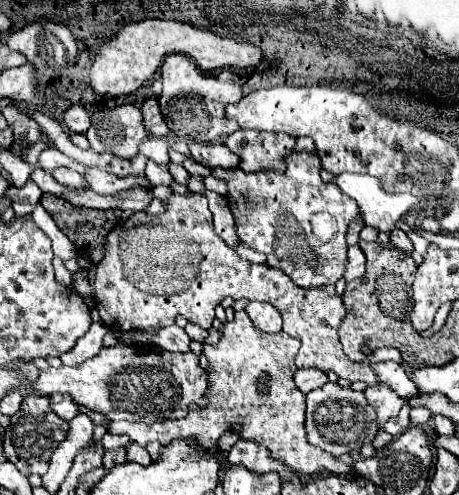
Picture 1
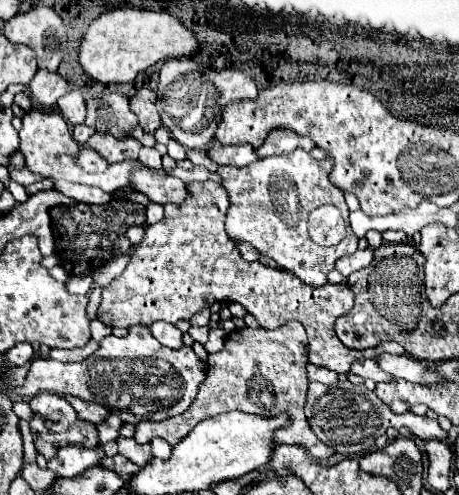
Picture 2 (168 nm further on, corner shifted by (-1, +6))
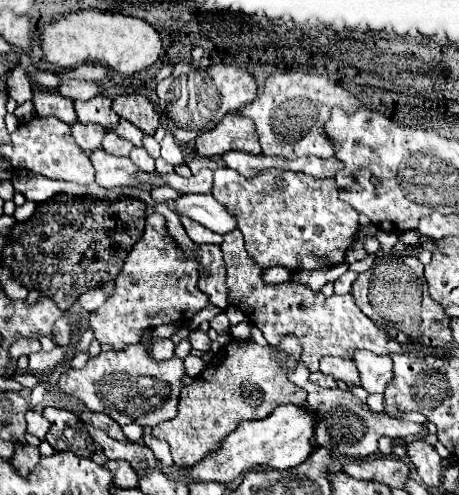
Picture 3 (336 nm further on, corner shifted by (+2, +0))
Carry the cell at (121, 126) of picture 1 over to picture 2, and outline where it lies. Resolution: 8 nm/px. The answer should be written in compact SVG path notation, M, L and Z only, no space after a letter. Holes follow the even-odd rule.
M109 93L87 101L85 125L97 131L109 131L113 137L125 137L137 125L137 117L129 109L129 99L125 95Z

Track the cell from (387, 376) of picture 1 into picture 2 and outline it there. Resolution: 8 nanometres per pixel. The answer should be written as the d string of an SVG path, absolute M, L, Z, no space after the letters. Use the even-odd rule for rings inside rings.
M359 359L351 365L351 373L363 377L363 379L373 379L375 383L381 381L389 381L393 377L387 377L387 373L383 373L383 369L379 369L379 365L375 365L373 359Z

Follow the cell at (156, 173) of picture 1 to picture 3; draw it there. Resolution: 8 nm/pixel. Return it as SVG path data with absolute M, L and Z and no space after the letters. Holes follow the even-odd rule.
M134 147L130 153L132 163L140 169L140 171L154 171L154 159L146 153L144 147Z

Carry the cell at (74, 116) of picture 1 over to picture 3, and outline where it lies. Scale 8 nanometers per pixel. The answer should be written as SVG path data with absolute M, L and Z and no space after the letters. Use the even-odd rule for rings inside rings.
M34 89L34 105L36 105L36 113L42 117L54 115L60 121L74 125L76 113L74 113L74 103L68 97L62 97L60 93L48 93L46 89Z

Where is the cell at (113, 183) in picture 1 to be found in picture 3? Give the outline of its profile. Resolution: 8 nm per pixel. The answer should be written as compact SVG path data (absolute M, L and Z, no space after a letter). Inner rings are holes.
M180 195L174 199L174 205L180 215L198 221L200 225L224 235L236 227L236 219L220 205L212 195Z

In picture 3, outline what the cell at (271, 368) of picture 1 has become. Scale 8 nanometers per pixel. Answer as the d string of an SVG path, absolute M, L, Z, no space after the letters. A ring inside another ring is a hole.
M284 335L278 345L258 345L250 339L232 339L222 349L220 365L208 365L192 385L182 389L178 415L152 429L154 439L166 441L170 445L174 465L190 467L198 463L204 453L216 449L216 445L242 419L264 419L278 405L286 403L304 407L306 391L286 377L286 367L274 359L276 353L284 353L286 359L290 359L290 369L294 369L302 353L300 339L296 339L296 335Z

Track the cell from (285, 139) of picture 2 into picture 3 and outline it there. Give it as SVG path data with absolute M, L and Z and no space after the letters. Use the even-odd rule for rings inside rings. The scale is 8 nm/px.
M276 73L270 75L264 91L260 97L254 99L254 103L238 109L244 117L250 117L256 125L256 133L260 137L260 147L264 155L278 155L286 159L298 159L304 155L316 155L316 157L332 157L334 147L332 143L322 135L322 125L328 121L330 111L334 107L344 109L346 113L358 111L364 107L360 99L356 99L352 93L338 87L334 81L330 81L324 75L314 73Z

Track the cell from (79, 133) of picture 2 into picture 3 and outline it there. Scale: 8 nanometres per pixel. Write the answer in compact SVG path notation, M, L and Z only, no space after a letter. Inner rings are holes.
M74 123L72 125L72 135L76 139L76 143L86 151L86 153L92 153L94 149L100 147L102 143L102 137L104 137L104 129L100 125L82 125L82 123Z

